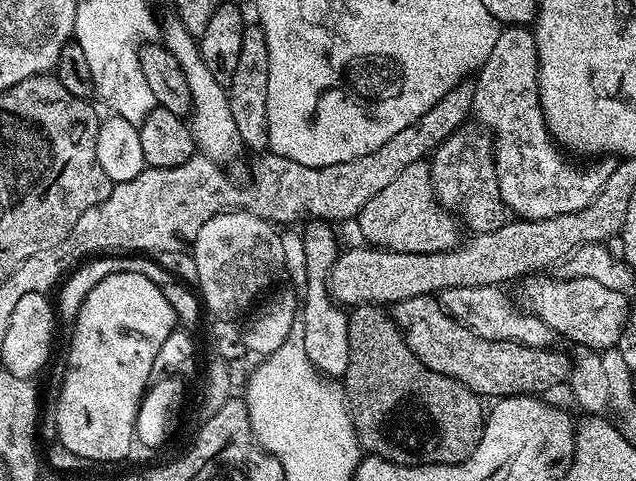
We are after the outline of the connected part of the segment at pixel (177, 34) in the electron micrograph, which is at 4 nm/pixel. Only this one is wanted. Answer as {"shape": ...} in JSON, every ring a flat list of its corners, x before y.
{"shape":[[171,16,167,23,162,23,161,42,169,52,173,52,173,56,177,56,177,64,181,64,181,72,185,72,185,81,189,84,189,125,198,153,213,159,214,162,228,164,227,162,233,161,239,153,244,153,245,147,237,132,237,123,233,121,233,112,229,112,229,100,224,83,216,78,213,72,209,72,209,64,205,64,201,56,198,41,177,16]]}

